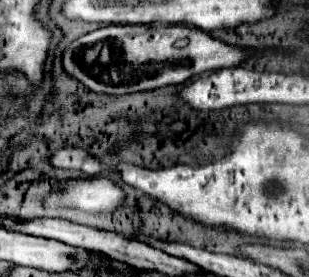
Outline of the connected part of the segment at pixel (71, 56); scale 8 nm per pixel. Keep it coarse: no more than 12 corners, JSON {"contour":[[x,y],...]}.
{"contour":[[103,26],[63,70],[93,92],[157,90],[245,52],[189,26]]}

